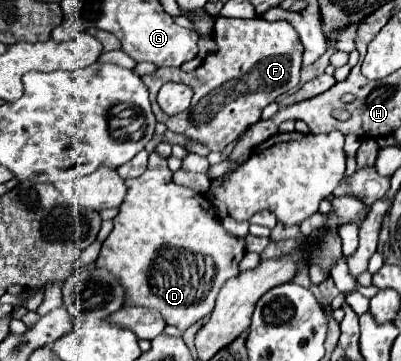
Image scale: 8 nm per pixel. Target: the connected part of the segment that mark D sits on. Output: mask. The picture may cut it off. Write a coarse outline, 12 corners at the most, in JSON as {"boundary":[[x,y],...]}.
{"boundary":[[153,151],[97,267],[185,331],[245,239]]}

